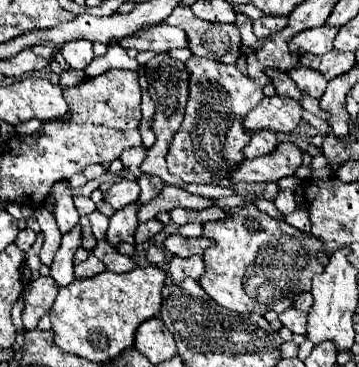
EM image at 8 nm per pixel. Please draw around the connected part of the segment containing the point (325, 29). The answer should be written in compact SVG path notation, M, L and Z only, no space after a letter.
M331 25L307 29L289 41L289 49L297 53L323 55L327 51L333 51L333 41L337 33L339 33L339 27L331 27Z

